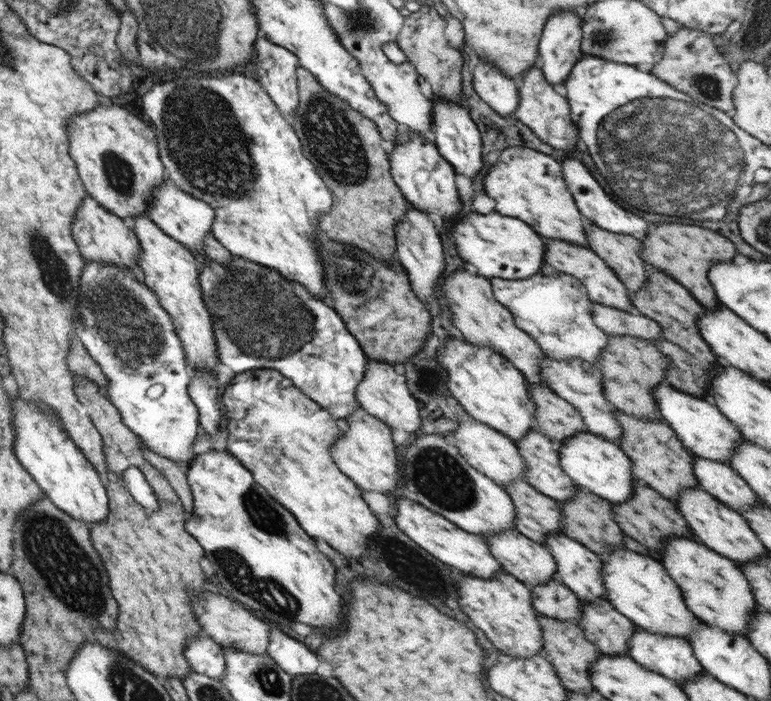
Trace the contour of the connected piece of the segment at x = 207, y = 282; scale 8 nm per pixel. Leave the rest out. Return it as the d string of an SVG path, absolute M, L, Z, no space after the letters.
M232 255L231 257L232 260L227 265L206 257L202 263L200 276L202 298L204 298L205 305L209 307L210 314L213 314L213 333L220 363L230 367L230 370L234 371L234 373L254 372L256 369L277 371L280 375L290 379L296 389L299 389L305 396L325 408L335 421L344 420L345 422L347 416L360 407L360 403L356 399L356 385L360 384L362 378L366 376L366 359L368 359L368 356L362 350L361 344L350 334L341 316L324 301L314 298L305 286L302 286L299 282L287 281L287 278L284 278L282 274L269 266L252 262L250 259L238 255Z

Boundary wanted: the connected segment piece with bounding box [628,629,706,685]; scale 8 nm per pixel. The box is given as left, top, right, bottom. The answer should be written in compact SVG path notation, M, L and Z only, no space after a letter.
M636 629L631 637L629 656L648 670L675 680L679 685L686 679L706 673L686 640L644 629Z

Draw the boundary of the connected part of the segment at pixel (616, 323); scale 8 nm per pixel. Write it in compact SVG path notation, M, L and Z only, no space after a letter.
M600 303L591 304L594 324L608 335L633 336L649 342L661 335L659 324L638 312L626 312Z

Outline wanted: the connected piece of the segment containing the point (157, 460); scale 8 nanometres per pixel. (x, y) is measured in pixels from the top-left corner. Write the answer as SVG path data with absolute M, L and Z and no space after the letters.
M141 442L141 451L148 459L174 486L174 490L181 496L182 504L185 506L185 511L192 514L194 511L194 495L190 490L185 472L186 468L180 466L179 463L154 452L148 445Z

